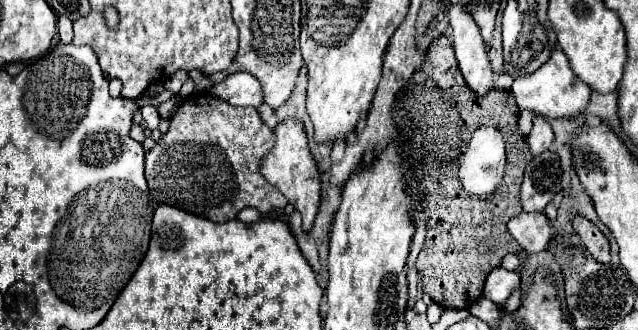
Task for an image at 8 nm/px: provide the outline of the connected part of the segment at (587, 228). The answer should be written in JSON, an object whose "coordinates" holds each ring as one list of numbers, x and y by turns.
{"coordinates":[[582,216,574,218,574,228,576,228,582,244,594,256,594,260,598,260,600,264,610,266,612,262,610,262,610,242,608,242,608,238,592,222,588,222]]}

